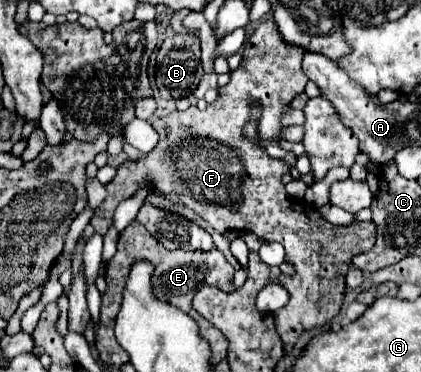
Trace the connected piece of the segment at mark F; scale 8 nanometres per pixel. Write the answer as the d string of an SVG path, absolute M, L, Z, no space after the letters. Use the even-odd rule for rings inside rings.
M268 16L268 20L264 20L246 40L242 56L240 66L230 74L230 82L218 90L216 102L208 104L204 112L190 106L184 112L172 112L166 118L150 120L160 134L158 146L146 160L124 162L118 168L116 178L108 184L104 206L98 206L90 224L104 236L112 224L116 206L134 196L138 186L150 178L156 190L164 192L170 200L192 208L218 232L246 230L268 242L280 242L286 248L286 260L296 266L296 276L280 276L278 280L278 284L288 290L290 300L276 312L276 330L284 348L292 350L302 330L322 326L338 314L346 290L344 276L352 266L352 258L374 246L376 226L374 222L334 226L326 222L314 206L290 200L282 186L282 176L290 168L284 160L268 156L264 148L264 142L280 138L284 130L282 116L290 110L292 98L304 92L308 82L300 68L304 50L286 44L278 34L272 16ZM252 102L262 110L262 116L256 122L258 142L242 136L244 126L250 122ZM186 128L192 128L192 134L186 134Z

